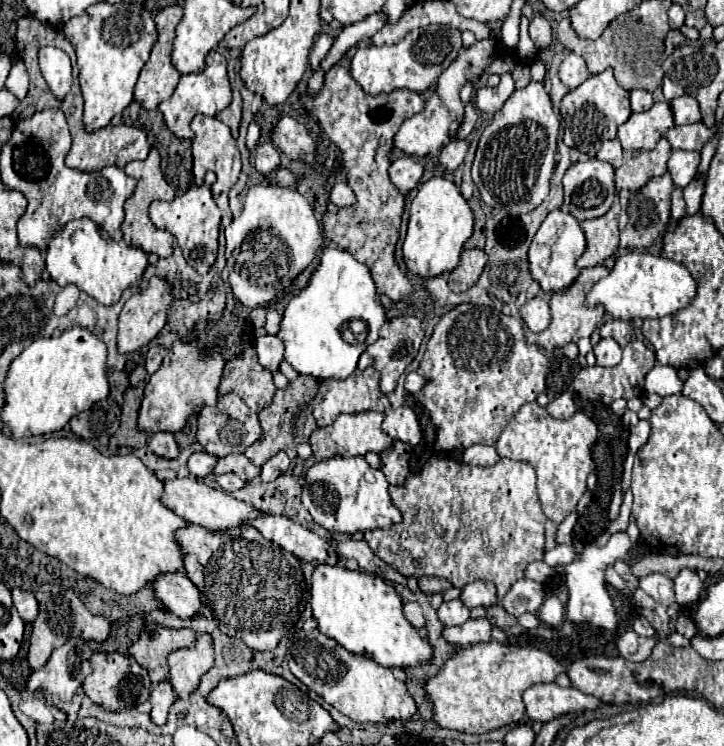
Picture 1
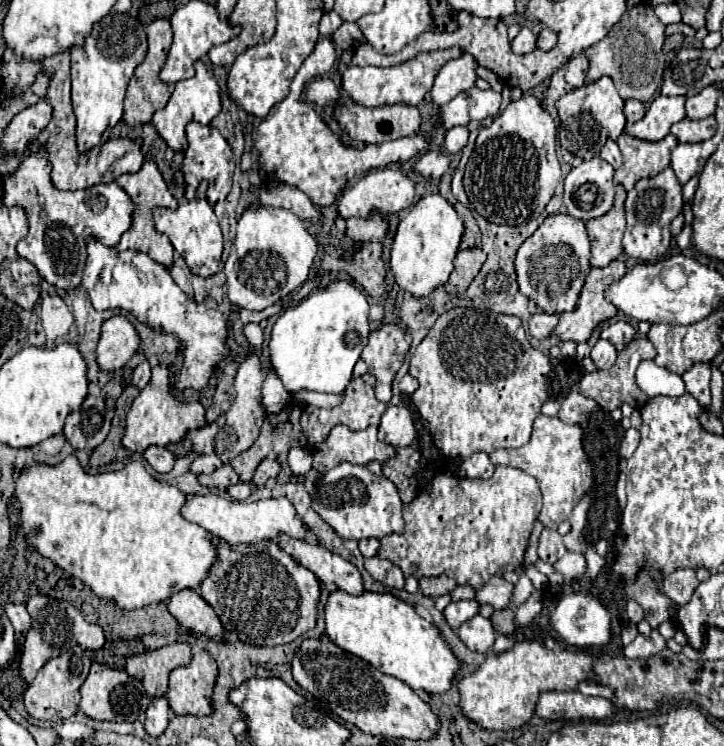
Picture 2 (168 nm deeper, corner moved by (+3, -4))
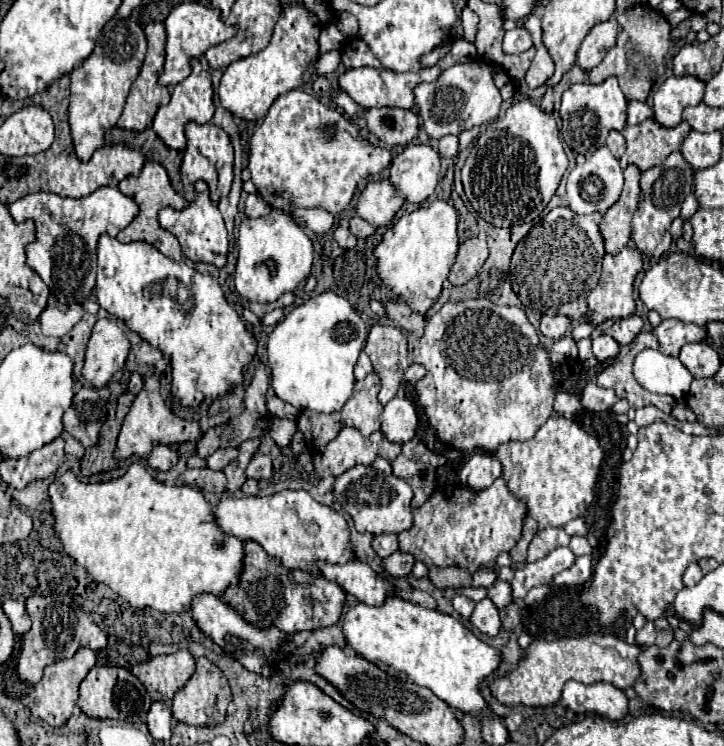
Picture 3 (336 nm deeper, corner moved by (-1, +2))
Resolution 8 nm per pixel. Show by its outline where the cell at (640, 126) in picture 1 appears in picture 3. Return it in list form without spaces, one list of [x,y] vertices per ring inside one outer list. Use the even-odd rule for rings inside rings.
[[[670,76],[654,94],[652,118],[660,126],[678,126],[682,122],[682,110],[702,102],[704,82],[692,76],[674,78]]]

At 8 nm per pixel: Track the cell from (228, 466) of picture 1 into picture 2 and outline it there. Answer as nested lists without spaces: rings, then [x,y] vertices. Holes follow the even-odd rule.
[[[224,464],[222,468],[214,470],[212,474],[200,474],[198,482],[208,486],[208,488],[216,488],[216,490],[226,490],[228,486],[238,484],[238,474],[234,472],[234,468],[230,464]]]

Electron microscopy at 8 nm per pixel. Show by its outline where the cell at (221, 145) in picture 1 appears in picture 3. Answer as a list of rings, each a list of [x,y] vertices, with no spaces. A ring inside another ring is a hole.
[[[190,122],[186,126],[186,138],[188,138],[188,148],[184,152],[184,162],[182,162],[182,184],[184,184],[184,198],[188,202],[194,200],[194,182],[196,180],[204,180],[208,186],[210,186],[210,198],[214,204],[218,204],[221,198],[224,198],[220,192],[218,192],[218,164],[232,164],[232,174],[234,174],[234,148],[228,140],[228,134],[214,126],[214,124],[196,124],[196,122]]]

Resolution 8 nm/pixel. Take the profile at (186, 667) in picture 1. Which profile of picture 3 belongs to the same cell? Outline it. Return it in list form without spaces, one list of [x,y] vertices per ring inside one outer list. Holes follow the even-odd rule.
[[[200,656],[196,660],[196,672],[192,678],[176,692],[172,700],[172,714],[178,722],[186,722],[190,726],[212,726],[224,722],[227,708],[232,701],[232,694],[226,676],[222,670],[212,664],[206,656]]]

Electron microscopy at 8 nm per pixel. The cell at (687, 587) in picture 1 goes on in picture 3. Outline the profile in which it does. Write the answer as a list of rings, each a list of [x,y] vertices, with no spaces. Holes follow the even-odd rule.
[[[690,564],[688,568],[686,568],[686,572],[684,572],[684,586],[696,586],[698,582],[700,582],[700,578],[702,578],[702,572],[700,572],[700,566],[698,564]]]

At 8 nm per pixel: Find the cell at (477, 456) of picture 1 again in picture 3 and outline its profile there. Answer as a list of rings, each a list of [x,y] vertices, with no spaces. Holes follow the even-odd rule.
[[[474,454],[460,472],[460,482],[472,490],[488,488],[502,474],[502,464],[490,454]]]

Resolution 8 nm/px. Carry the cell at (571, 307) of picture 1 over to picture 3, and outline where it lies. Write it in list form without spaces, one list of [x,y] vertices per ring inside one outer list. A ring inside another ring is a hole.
[[[630,246],[622,248],[620,254],[614,254],[614,256],[606,254],[604,260],[602,260],[600,282],[588,296],[588,310],[590,312],[584,320],[588,320],[592,326],[598,326],[598,324],[602,324],[604,320],[610,320],[610,318],[630,316],[636,308],[632,292],[634,292],[634,282],[636,282],[636,276],[638,276],[640,270],[642,270],[642,254],[634,248],[630,248]]]

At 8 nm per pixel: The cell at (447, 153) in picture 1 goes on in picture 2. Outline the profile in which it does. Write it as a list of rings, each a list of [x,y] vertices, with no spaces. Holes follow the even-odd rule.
[[[428,150],[418,156],[414,164],[414,172],[420,178],[440,178],[450,164],[450,156],[442,150]]]

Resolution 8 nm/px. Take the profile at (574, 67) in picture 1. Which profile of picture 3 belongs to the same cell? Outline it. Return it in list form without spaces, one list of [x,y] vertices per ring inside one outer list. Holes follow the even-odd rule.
[[[614,18],[596,24],[588,36],[584,38],[580,50],[578,50],[578,60],[576,64],[584,70],[590,72],[594,66],[598,66],[604,58],[604,54],[616,44],[616,34],[618,34],[618,24]]]

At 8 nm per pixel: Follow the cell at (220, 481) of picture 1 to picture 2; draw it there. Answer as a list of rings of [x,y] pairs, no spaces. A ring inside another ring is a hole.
[[[238,482],[228,488],[228,496],[234,500],[246,500],[250,496],[250,492],[252,492],[250,484],[246,484],[246,482]]]

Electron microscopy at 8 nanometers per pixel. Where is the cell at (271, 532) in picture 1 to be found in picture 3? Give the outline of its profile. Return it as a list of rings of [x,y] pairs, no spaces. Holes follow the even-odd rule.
[[[356,558],[348,560],[346,564],[330,564],[318,560],[316,568],[326,580],[338,582],[344,592],[356,596],[360,602],[366,604],[384,604],[384,596],[394,592],[390,582],[380,578],[368,564]]]

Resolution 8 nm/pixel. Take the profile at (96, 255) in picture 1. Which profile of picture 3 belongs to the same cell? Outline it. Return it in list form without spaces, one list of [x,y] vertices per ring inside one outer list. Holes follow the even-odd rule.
[[[108,234],[100,236],[96,296],[100,308],[122,318],[170,358],[172,394],[184,406],[226,394],[242,382],[244,366],[254,358],[256,340],[226,302],[216,278],[166,258],[148,242],[122,244]]]

